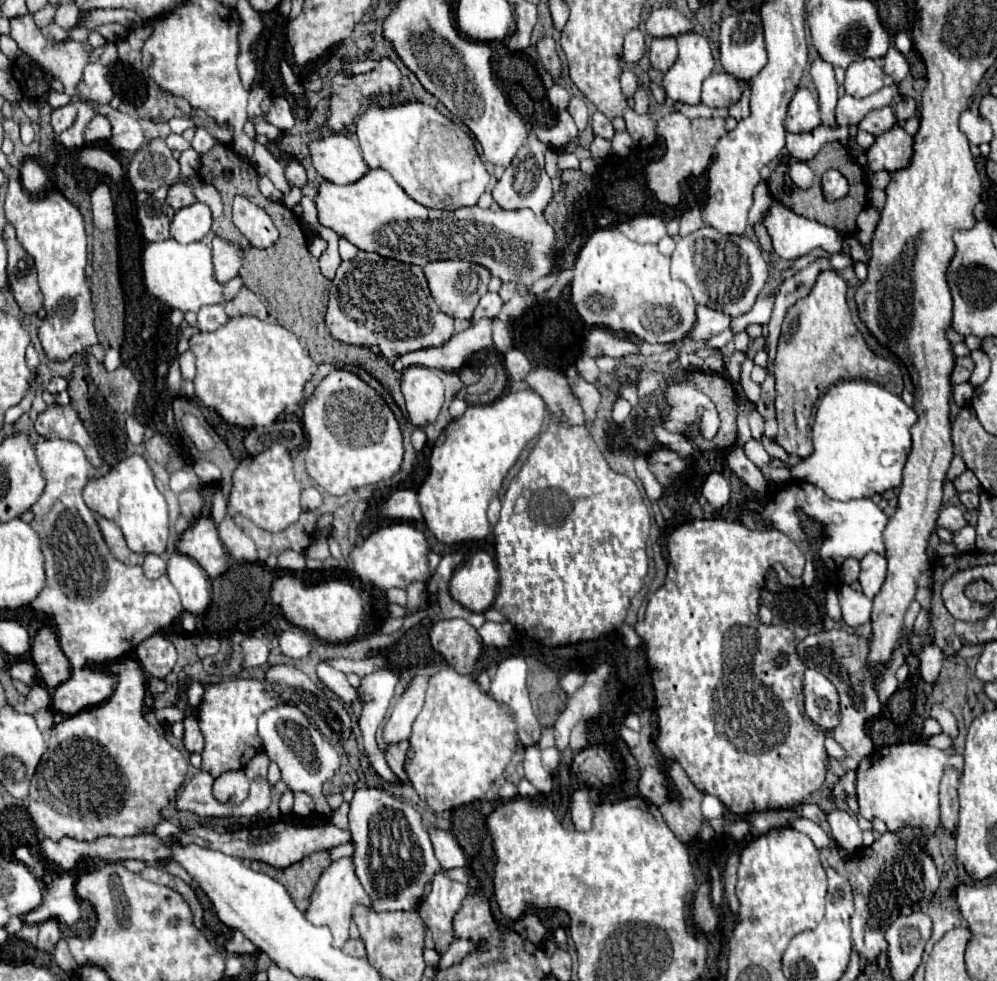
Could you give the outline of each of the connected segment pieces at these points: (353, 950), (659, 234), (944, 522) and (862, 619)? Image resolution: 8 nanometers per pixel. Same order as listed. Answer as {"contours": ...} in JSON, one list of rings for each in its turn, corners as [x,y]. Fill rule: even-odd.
{"contours":[[[[347,940],[343,946],[345,954],[349,956],[357,956],[357,958],[365,958],[365,946],[361,940]]],[[[637,216],[617,228],[633,242],[659,242],[667,234],[665,222],[657,216]]],[[[945,506],[941,508],[939,512],[939,518],[937,518],[937,528],[947,528],[951,532],[957,532],[965,526],[965,518],[963,518],[963,512],[957,508],[957,506]]],[[[849,586],[839,590],[839,602],[843,608],[843,620],[847,626],[861,626],[871,618],[871,600],[863,592],[855,592]]]]}

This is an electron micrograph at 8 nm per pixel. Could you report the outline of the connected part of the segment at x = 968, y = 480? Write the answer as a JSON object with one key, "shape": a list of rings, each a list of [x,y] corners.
{"shape":[[[967,468],[957,480],[955,480],[955,490],[957,494],[959,492],[965,492],[965,490],[981,490],[981,482],[975,478],[975,474]]]}

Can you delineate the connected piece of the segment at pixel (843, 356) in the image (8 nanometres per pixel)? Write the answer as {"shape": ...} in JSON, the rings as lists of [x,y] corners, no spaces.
{"shape":[[[823,270],[809,296],[797,300],[783,320],[773,374],[777,388],[775,408],[779,422],[775,440],[787,450],[787,454],[797,454],[801,458],[811,454],[811,410],[819,400],[819,394],[827,392],[833,384],[841,380],[861,378],[875,382],[897,396],[903,392],[899,366],[875,356],[867,348],[865,340],[851,320],[845,294],[847,282],[835,270]]]}

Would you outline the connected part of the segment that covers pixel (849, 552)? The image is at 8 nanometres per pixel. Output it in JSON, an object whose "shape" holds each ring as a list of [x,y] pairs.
{"shape":[[[791,482],[787,486],[783,486],[775,498],[767,504],[767,506],[761,506],[759,502],[755,500],[749,500],[743,504],[743,508],[749,508],[749,510],[755,510],[757,514],[761,514],[761,518],[765,520],[771,520],[771,524],[781,530],[783,534],[787,534],[805,554],[805,570],[799,578],[793,578],[783,566],[775,566],[773,570],[777,572],[777,578],[783,586],[811,586],[813,580],[815,580],[815,566],[813,566],[813,556],[807,548],[807,542],[805,542],[805,534],[801,530],[801,524],[799,524],[799,518],[797,518],[797,510],[803,510],[809,518],[821,522],[825,526],[825,540],[821,544],[821,560],[829,566],[829,568],[837,568],[843,564],[845,558],[857,558],[861,560],[869,550],[877,550],[879,554],[883,554],[885,546],[883,546],[883,528],[887,524],[887,514],[871,500],[871,498],[861,498],[861,500],[849,500],[849,502],[839,502],[839,500],[833,500],[829,496],[825,496],[823,490],[811,486],[811,484],[799,484],[799,482]]]}

